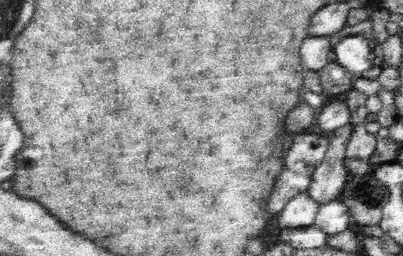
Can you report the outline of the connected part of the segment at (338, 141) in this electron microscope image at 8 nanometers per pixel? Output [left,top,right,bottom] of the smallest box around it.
[309,119,358,204]

